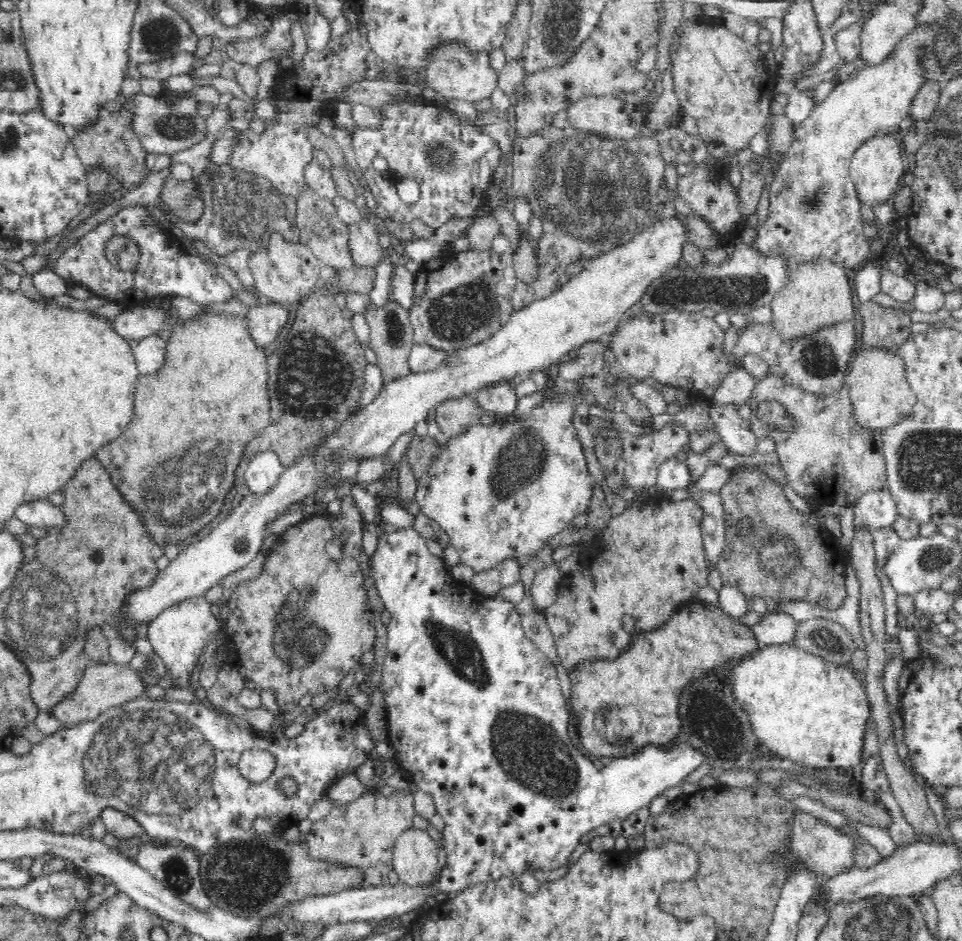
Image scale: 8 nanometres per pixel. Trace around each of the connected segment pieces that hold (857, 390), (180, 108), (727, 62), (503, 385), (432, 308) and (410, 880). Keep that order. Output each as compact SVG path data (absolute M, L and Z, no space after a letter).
M862 348L850 362L845 381L845 388L849 391L853 406L854 418L860 425L871 429L883 430L897 425L909 416L917 400L907 382L905 361L900 358L896 349Z
M120 90L116 97L102 101L99 110L110 115L128 112L129 127L148 153L171 155L206 138L206 120L199 115L197 102L191 96L172 99L164 95L147 96L140 91L130 98L124 98Z
M682 21L678 26L670 47L672 78L676 96L680 98L685 114L697 121L699 135L706 143L710 140L722 140L728 149L746 150L750 140L766 132L770 124L772 98L776 94L776 73L765 66L765 56L756 46L747 44L720 22L710 28L704 28L694 21Z
M499 382L491 387L480 390L474 397L474 400L484 407L498 415L506 415L514 411L518 396L514 390L514 383Z
M492 248L479 251L442 251L421 264L415 275L409 315L418 344L452 353L484 342L508 322L514 311L515 285L519 281L511 263L510 250L495 253Z
M415 828L399 835L393 848L393 869L402 884L427 884L435 878L438 865L437 842L424 830Z

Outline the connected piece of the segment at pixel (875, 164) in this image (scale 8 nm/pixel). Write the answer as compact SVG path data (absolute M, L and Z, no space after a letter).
M897 134L872 135L856 147L849 166L849 178L855 185L858 198L870 206L887 201L896 194L907 172L904 148Z

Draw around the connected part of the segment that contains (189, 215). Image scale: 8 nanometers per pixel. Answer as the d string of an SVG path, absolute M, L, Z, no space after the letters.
M172 176L165 178L161 199L163 204L170 208L170 212L185 222L195 221L203 213L205 202L195 198L193 190L195 183L192 180L182 181Z

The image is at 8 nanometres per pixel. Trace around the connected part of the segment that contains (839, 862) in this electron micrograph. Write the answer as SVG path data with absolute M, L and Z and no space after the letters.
M794 810L793 822L795 822L793 840L788 846L788 853L791 854L792 859L791 864L794 864L796 860L801 860L801 862L809 864L811 870L815 870L820 878L833 878L854 866L852 841L842 833L838 833L836 828L828 826L811 814L805 814L800 810Z

